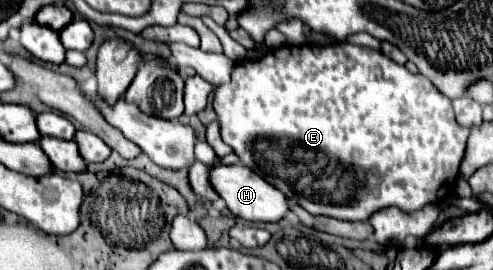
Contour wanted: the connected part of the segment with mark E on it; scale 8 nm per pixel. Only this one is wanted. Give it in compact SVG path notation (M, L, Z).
M334 43L334 45L284 45L270 49L258 59L242 59L232 71L232 81L214 89L214 111L220 123L220 135L226 145L240 157L240 161L250 167L264 181L280 189L286 199L294 199L312 215L326 215L342 221L368 221L368 217L384 207L398 207L406 213L414 213L428 203L440 203L454 189L460 175L458 167L464 157L468 129L460 127L454 119L452 101L444 97L424 75L412 75L404 65L394 63L384 53L364 49L352 43Z

